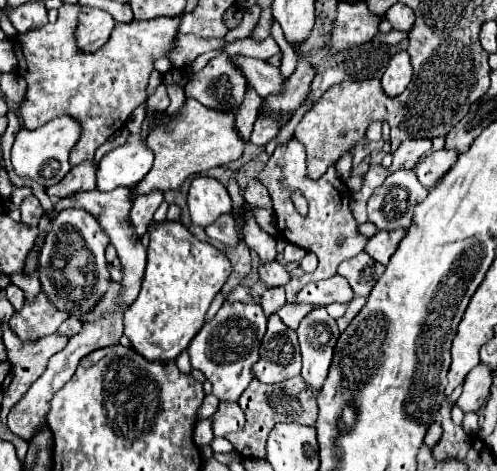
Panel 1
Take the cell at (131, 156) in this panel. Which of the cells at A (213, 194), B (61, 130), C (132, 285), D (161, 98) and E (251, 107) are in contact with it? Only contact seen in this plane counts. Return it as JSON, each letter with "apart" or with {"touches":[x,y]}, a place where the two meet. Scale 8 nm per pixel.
{"A":"apart","B":"apart","C":{"touches":[113,189]},"D":{"touches":[145,107]},"E":"apart"}

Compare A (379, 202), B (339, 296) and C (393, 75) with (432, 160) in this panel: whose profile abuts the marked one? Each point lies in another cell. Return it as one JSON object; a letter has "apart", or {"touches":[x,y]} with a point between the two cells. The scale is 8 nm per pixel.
{"A":{"touches":[419,179]},"B":"apart","C":"apart"}

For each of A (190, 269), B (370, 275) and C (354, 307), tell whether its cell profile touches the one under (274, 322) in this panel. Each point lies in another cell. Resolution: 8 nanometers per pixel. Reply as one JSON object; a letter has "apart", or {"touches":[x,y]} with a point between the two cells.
{"A":"apart","B":"apart","C":"apart"}

